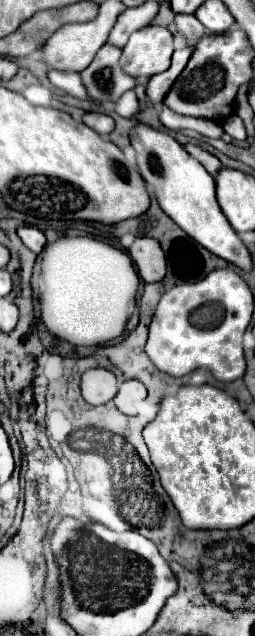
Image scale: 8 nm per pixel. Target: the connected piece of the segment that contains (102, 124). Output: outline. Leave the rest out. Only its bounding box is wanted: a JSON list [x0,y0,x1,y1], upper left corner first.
[82,112,114,136]

